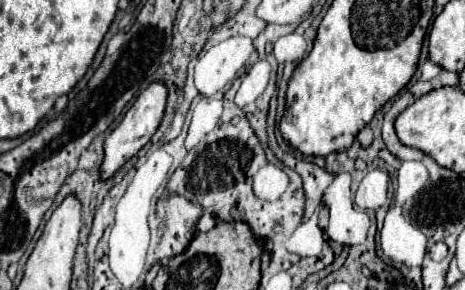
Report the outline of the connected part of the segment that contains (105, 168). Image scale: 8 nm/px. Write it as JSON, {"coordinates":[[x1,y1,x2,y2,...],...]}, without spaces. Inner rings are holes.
{"coordinates":[[150,82,140,96,136,98,136,102,130,106,130,110,124,114,122,122,112,130,112,134,106,138,104,142,104,162,102,162,102,178,110,178,114,176,116,170,122,168,122,164,132,158,134,154,138,154,138,150,152,138,152,134,156,132,156,128,160,126,162,118,164,118,164,110,166,110,166,98,168,98,168,88,166,82]]}

